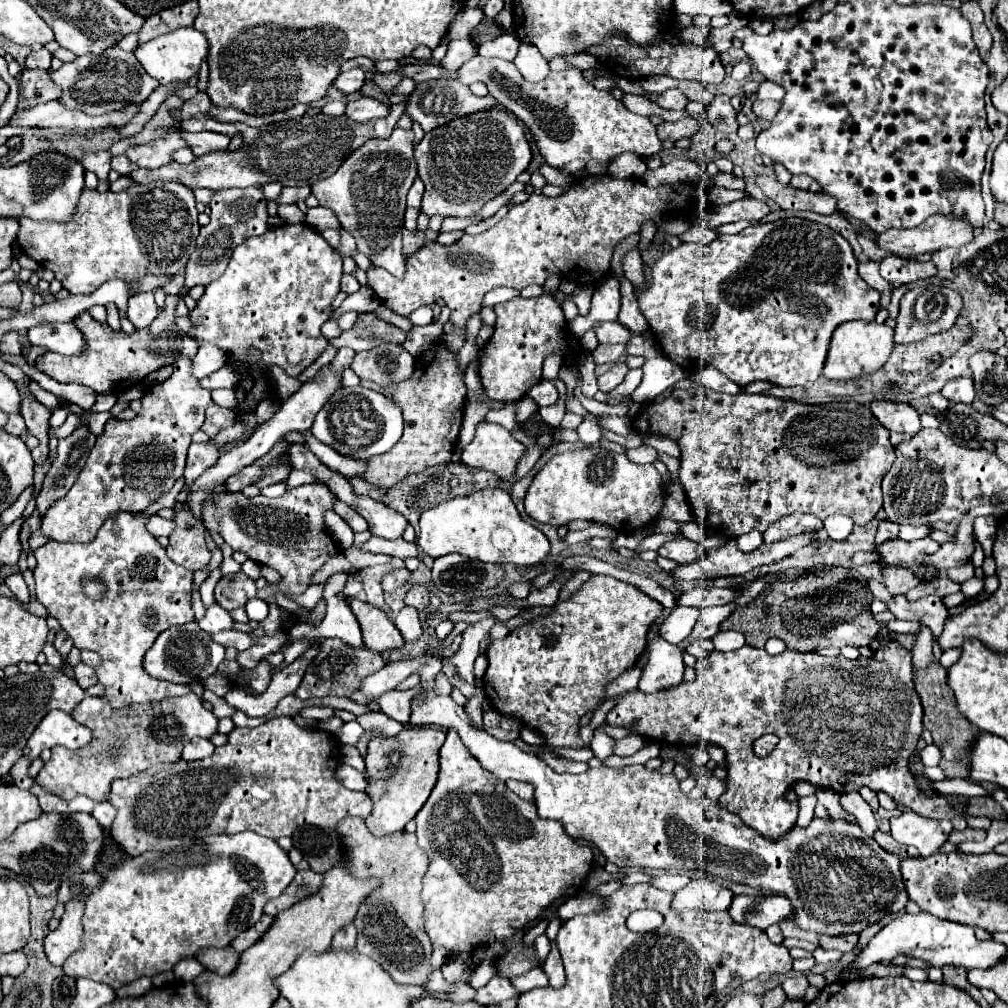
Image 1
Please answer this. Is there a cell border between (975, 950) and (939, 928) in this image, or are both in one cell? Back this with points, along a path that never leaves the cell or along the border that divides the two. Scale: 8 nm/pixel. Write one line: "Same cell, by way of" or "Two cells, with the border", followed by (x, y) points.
Same cell, by way of (970, 954), (952, 929)

